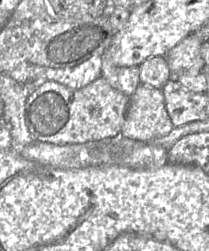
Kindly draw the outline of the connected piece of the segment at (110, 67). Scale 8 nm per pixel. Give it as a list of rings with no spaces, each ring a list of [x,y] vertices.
[[[108,49],[103,54],[103,63],[101,76],[109,85],[131,96],[135,90],[141,85],[139,66],[118,67],[113,63],[111,52]]]

